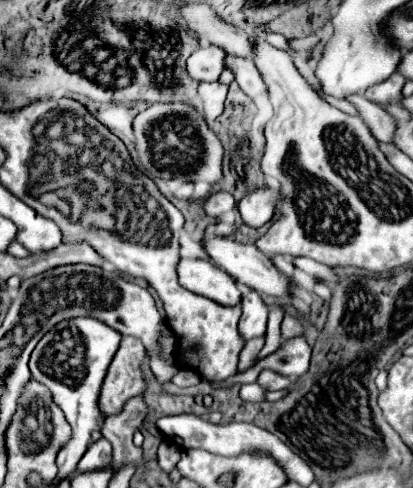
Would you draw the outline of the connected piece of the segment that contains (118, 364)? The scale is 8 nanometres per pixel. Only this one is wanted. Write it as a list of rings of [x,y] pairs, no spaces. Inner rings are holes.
[[[122,338],[120,346],[108,367],[104,386],[100,392],[104,414],[116,414],[124,402],[138,396],[144,390],[144,380],[140,372],[140,362],[144,358],[142,342],[136,338]]]

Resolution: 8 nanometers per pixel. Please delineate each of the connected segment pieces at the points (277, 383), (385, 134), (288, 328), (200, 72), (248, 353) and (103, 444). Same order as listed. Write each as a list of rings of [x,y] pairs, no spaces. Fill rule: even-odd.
[[[262,370],[258,376],[258,384],[266,390],[282,390],[282,388],[288,388],[290,380],[286,376],[272,372],[272,370]]]
[[[350,96],[348,100],[358,108],[360,118],[370,128],[370,132],[374,134],[376,140],[380,140],[384,144],[394,144],[394,140],[396,140],[396,120],[384,108],[368,102],[362,96]]]
[[[284,316],[284,320],[282,320],[282,336],[292,338],[292,336],[298,336],[298,334],[302,334],[302,324],[294,316]]]
[[[218,46],[198,48],[186,62],[190,78],[198,82],[216,82],[224,70],[224,50]]]
[[[262,336],[262,338],[256,338],[256,340],[246,342],[246,346],[244,346],[244,348],[242,348],[242,352],[240,352],[238,372],[244,372],[244,370],[248,370],[250,366],[254,366],[254,364],[256,364],[256,358],[258,358],[258,354],[260,354],[262,346],[264,346],[264,336]]]
[[[100,438],[88,446],[86,454],[78,462],[78,472],[96,470],[96,468],[110,468],[110,464],[112,464],[112,446],[106,438]]]

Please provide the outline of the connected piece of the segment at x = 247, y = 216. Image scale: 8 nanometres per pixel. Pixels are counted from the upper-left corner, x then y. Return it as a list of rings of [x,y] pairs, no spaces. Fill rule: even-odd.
[[[260,188],[250,192],[238,202],[240,218],[246,226],[260,228],[274,216],[274,204],[278,200],[278,192],[272,188]]]

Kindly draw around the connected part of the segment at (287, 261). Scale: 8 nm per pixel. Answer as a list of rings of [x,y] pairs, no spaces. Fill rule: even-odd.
[[[274,256],[274,260],[272,260],[274,264],[276,264],[276,268],[284,274],[284,276],[288,276],[288,278],[292,278],[294,276],[294,262],[292,262],[292,258],[290,256]]]

